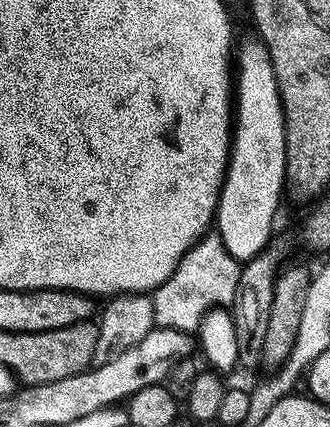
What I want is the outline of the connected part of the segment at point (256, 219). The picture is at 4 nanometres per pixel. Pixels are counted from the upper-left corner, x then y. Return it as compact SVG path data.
M250 37L249 40L246 41L245 44L242 45L241 48L236 48L235 51L235 110L231 115L231 142L229 144L229 163L225 166L225 179L221 182L221 192L219 193L219 197L217 198L217 209L215 212L215 234L221 238L222 245L225 247L227 253L231 255L233 259L238 261L246 261L251 258L254 258L257 254L260 253L266 246L268 246L271 242L271 236L273 234L273 218L277 215L277 206L281 203L281 195L283 199L283 192L286 190L285 185L285 114L283 113L283 105L281 104L281 98L279 97L279 89L277 88L277 82L275 81L275 73L273 72L273 66L271 65L271 57L267 53L267 49L265 48L264 43L258 41L256 38Z

